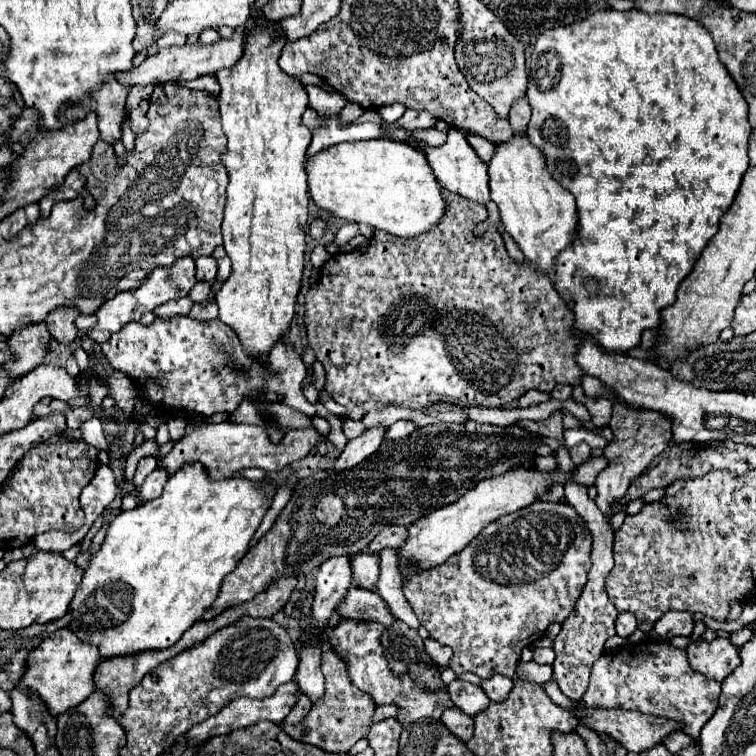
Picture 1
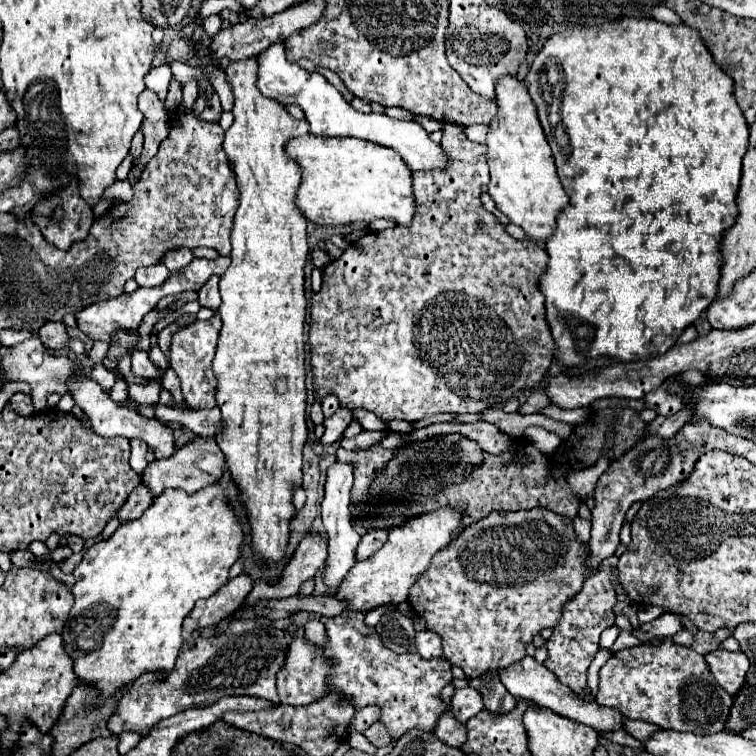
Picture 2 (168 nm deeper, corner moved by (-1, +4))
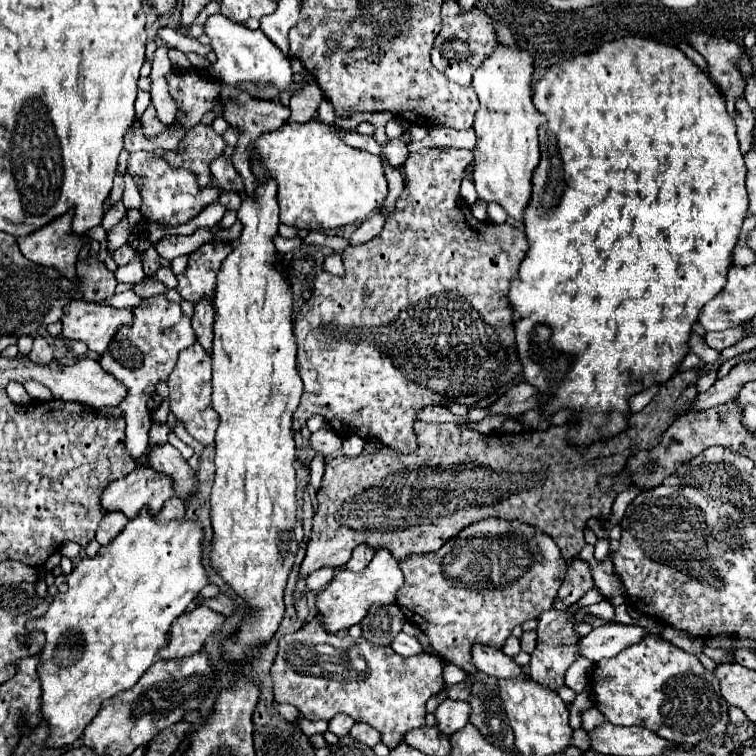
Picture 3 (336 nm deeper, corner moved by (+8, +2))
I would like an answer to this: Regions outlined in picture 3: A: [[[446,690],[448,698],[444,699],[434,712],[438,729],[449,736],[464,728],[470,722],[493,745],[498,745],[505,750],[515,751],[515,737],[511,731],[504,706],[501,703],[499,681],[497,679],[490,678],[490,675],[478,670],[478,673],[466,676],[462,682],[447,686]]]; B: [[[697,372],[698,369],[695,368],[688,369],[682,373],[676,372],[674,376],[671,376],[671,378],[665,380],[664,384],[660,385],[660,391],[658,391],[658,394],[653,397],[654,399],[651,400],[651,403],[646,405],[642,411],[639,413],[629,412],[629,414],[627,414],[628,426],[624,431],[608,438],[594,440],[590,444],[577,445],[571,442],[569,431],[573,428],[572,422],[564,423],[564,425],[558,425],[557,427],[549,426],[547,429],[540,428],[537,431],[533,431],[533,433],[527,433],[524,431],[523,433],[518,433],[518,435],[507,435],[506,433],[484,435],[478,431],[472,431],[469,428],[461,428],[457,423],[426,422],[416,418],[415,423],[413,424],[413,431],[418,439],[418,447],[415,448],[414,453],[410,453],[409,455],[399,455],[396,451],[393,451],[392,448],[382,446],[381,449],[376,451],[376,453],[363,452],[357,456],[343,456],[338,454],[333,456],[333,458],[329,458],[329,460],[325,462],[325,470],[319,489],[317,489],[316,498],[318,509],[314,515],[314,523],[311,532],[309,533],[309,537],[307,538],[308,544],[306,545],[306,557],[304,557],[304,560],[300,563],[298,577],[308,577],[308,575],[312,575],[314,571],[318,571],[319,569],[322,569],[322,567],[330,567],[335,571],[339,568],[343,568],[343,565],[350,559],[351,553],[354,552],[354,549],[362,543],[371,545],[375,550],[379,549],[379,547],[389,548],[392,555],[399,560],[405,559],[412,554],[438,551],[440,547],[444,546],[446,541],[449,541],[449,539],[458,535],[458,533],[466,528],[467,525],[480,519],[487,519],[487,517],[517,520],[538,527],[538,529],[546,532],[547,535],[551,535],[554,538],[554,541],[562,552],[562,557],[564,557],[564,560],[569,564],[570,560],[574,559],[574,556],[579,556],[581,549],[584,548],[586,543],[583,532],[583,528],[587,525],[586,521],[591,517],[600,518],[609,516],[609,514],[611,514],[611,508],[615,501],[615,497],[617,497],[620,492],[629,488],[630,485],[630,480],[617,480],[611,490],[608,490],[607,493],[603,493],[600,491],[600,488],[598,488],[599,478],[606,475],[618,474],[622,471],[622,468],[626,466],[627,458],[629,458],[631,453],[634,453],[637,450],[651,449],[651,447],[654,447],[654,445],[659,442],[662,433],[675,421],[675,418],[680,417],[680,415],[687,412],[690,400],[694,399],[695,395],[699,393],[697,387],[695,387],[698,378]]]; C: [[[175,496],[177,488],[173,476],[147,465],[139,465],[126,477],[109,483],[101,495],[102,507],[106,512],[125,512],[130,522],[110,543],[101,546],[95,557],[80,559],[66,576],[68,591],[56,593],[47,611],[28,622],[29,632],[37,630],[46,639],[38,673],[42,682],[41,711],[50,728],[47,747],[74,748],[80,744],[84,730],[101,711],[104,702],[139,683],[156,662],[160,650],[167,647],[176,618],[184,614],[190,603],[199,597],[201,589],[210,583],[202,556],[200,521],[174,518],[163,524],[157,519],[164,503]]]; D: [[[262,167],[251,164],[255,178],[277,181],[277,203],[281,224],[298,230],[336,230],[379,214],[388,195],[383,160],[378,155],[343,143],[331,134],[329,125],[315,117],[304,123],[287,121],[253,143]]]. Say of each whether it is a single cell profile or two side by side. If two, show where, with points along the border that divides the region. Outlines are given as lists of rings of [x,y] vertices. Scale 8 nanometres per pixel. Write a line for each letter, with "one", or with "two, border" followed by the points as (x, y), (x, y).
A: two, border (448, 698), (464, 700), (470, 706), (469, 721)
B: one
C: two, border (156, 516), (144, 506), (130, 519)
D: one

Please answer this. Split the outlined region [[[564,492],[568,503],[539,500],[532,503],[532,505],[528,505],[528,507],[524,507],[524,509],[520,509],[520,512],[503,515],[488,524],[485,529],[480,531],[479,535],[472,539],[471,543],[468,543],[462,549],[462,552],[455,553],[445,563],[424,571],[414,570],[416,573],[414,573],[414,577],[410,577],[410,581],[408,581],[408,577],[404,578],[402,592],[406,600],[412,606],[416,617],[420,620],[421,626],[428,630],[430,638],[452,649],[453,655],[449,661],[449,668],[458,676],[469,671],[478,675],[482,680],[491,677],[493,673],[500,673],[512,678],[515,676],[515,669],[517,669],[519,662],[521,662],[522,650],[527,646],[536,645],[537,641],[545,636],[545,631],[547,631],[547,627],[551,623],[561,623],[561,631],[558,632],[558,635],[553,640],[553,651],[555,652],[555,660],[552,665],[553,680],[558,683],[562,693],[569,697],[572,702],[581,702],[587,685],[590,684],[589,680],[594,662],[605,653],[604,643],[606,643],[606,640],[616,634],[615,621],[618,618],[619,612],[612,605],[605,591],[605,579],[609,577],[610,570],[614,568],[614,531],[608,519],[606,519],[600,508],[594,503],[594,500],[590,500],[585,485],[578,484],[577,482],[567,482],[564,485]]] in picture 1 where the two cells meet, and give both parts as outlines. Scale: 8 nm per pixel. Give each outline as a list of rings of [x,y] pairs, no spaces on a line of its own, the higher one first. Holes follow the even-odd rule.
[[[567,482],[564,485],[564,492],[566,501],[574,507],[578,514],[581,514],[590,531],[592,537],[591,568],[587,576],[587,583],[578,601],[575,602],[574,609],[571,610],[566,621],[561,623],[561,631],[553,640],[555,660],[552,668],[553,680],[558,683],[562,693],[572,702],[581,702],[587,685],[590,684],[594,662],[605,653],[606,640],[616,634],[615,621],[619,612],[612,605],[605,591],[605,579],[609,577],[610,570],[614,568],[614,531],[594,500],[590,500],[585,485]]]
[[[539,500],[532,503],[532,505],[528,505],[528,507],[524,507],[524,509],[520,509],[520,512],[503,515],[499,519],[492,521],[485,529],[480,531],[479,535],[472,539],[471,543],[468,543],[462,549],[462,552],[455,553],[445,563],[424,571],[414,570],[416,573],[414,573],[414,577],[410,577],[410,581],[408,581],[408,577],[404,578],[402,592],[410,606],[412,606],[416,617],[420,620],[421,626],[428,630],[430,638],[452,649],[453,655],[449,661],[449,668],[454,673],[459,676],[469,671],[478,675],[482,680],[491,677],[493,673],[500,673],[512,678],[515,676],[515,669],[517,669],[519,662],[521,662],[522,650],[527,646],[536,645],[537,641],[545,636],[545,631],[547,631],[547,627],[551,623],[566,621],[571,610],[574,609],[575,602],[578,601],[587,583],[587,576],[591,568],[591,550],[592,537],[587,528],[586,521],[583,520],[581,514],[575,511],[572,505]]]

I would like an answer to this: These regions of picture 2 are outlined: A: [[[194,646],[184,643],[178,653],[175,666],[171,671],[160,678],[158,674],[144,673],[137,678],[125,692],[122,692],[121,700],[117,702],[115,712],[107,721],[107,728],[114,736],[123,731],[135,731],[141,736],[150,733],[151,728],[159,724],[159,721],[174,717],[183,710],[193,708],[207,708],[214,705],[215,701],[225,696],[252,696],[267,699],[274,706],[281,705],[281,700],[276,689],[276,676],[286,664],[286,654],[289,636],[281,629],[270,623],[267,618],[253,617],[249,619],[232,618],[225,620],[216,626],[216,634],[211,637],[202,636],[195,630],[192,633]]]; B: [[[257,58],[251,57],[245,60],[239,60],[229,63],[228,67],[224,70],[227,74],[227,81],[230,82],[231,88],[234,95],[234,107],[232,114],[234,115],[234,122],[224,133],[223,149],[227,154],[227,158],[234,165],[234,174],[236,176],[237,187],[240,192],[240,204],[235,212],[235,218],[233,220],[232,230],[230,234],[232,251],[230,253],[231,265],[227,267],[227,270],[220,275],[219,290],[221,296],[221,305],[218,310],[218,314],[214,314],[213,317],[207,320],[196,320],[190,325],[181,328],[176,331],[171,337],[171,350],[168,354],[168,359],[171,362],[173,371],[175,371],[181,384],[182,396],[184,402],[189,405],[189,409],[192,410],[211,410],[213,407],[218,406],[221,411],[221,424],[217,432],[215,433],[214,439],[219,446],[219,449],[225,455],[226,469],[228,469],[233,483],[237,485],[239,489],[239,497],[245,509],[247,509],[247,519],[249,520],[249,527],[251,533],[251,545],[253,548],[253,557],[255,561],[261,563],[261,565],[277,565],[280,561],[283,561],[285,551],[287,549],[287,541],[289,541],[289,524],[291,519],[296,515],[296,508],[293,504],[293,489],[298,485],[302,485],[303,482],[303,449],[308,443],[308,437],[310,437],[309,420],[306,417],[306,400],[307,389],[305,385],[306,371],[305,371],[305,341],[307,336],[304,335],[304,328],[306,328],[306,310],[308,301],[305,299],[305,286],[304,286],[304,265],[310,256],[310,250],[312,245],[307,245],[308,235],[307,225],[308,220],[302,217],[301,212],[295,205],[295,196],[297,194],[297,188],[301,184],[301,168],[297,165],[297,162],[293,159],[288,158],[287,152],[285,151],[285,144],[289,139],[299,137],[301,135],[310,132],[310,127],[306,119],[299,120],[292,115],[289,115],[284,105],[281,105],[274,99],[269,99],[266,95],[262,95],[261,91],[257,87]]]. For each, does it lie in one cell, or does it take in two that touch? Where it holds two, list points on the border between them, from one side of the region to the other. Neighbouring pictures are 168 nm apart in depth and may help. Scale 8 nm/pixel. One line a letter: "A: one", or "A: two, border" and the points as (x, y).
A: one
B: two, border (218, 314), (221, 326), (211, 361), (211, 370), (216, 381), (214, 399), (217, 405)

